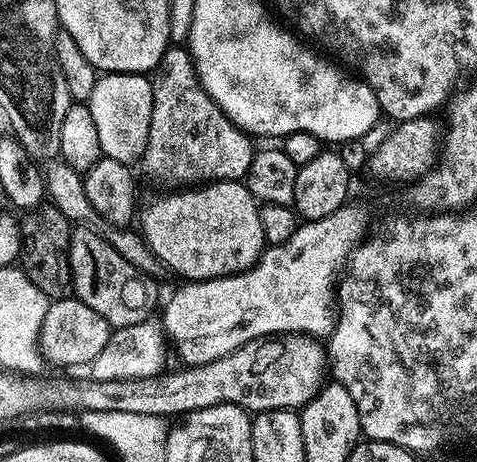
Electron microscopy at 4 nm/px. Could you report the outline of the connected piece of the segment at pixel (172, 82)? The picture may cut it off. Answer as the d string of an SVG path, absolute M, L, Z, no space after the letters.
M181 44L170 45L151 78L154 107L151 109L150 134L143 157L143 165L153 174L166 174L173 182L181 184L208 184L211 182L236 182L248 174L255 153L254 139L240 130L215 104L215 100L201 86L193 55Z

